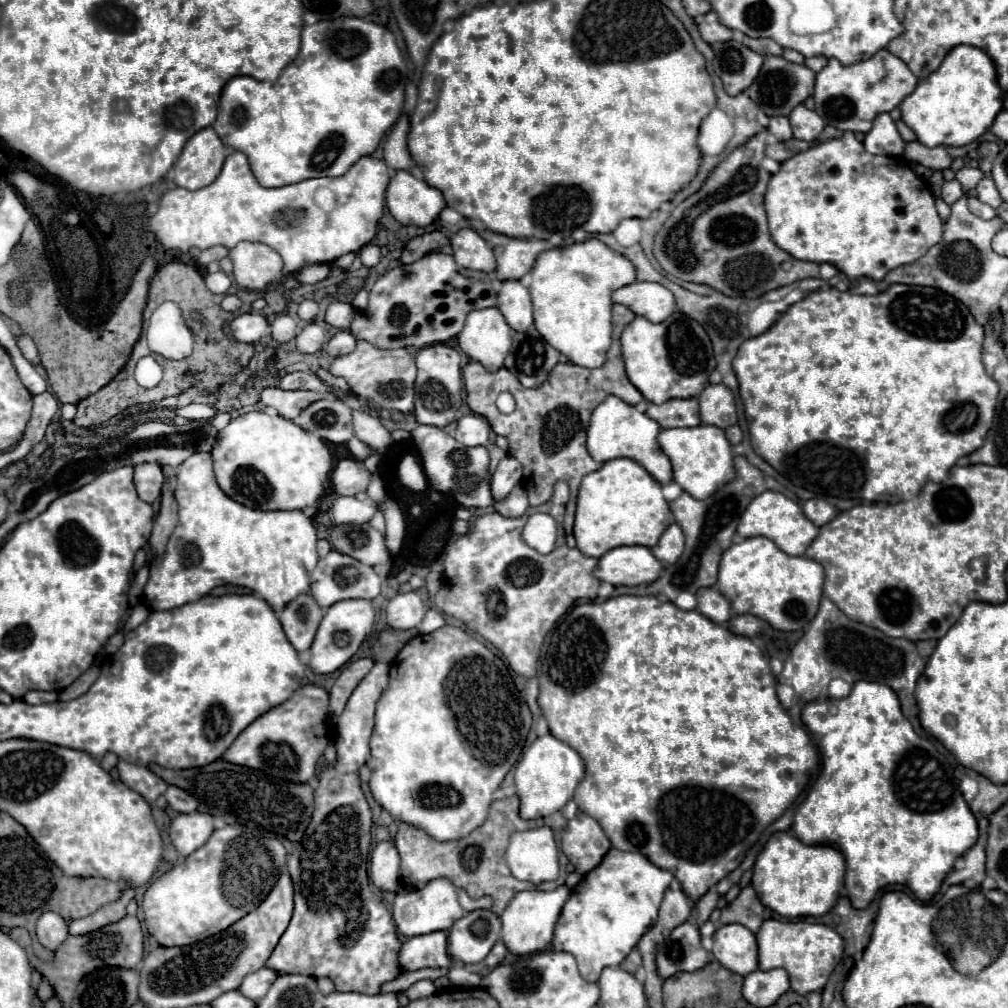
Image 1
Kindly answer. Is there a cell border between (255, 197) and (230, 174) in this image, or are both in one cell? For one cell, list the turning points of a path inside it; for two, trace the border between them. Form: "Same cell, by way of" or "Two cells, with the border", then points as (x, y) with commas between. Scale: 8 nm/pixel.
Same cell, by way of (238, 192)

